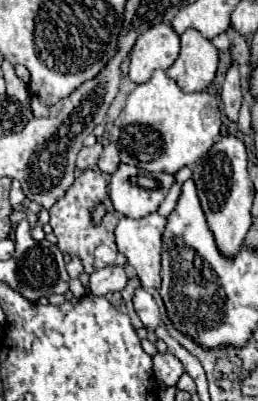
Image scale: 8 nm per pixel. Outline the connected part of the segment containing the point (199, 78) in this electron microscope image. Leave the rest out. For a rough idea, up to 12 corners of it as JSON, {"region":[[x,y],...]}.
{"region":[[196,29],[180,35],[166,75],[186,93],[204,91],[218,49]]}

